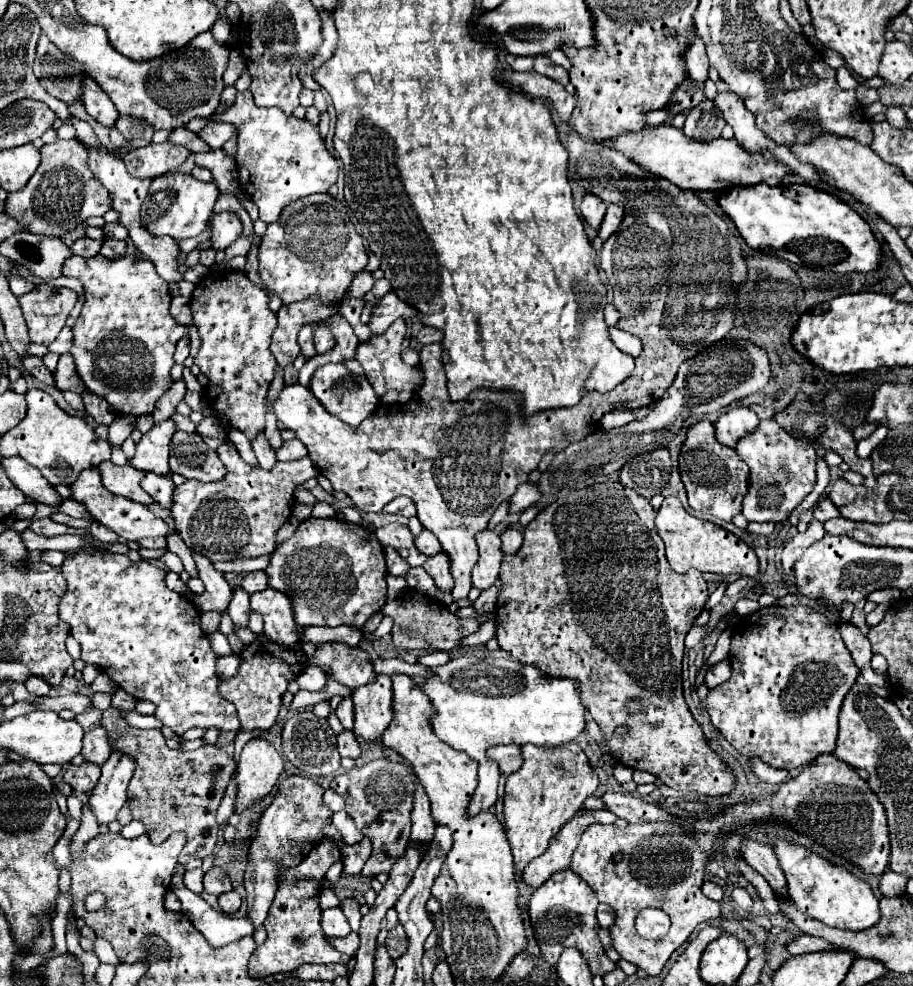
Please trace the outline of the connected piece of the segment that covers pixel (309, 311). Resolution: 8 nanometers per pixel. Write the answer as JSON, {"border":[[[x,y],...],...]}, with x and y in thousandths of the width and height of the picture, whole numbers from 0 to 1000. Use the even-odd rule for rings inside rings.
{"border":[[[345,300],[338,304],[330,304],[325,308],[308,310],[303,316],[303,333],[299,337],[296,355],[308,373],[321,369],[327,361],[325,353],[325,337],[338,329],[349,327],[371,314],[371,308],[352,308]]]}

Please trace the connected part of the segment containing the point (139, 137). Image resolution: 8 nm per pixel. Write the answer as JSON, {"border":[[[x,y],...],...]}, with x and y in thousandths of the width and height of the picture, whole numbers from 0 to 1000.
{"border":[[[130,118],[126,130],[139,140],[139,148],[124,152],[124,158],[133,158],[133,160],[139,158],[148,150],[165,146],[165,140],[168,140],[168,134],[170,134],[168,128],[159,126],[159,122],[146,122],[141,118]]]}

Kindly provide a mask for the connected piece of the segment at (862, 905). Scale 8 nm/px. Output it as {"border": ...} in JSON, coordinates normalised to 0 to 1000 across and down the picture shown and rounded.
{"border":[[[851,850],[847,856],[853,878],[862,890],[862,905],[866,913],[875,919],[877,925],[886,927],[893,933],[899,933],[906,939],[923,943],[947,943],[961,937],[963,933],[963,913],[958,911],[954,899],[932,886],[928,880],[917,878],[893,864],[886,864],[877,856]]]}

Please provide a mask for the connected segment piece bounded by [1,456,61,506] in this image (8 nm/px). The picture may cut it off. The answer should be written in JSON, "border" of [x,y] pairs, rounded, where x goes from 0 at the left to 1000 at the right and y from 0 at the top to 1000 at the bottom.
{"border":[[[14,462],[14,465],[5,465],[1,469],[1,473],[5,475],[8,483],[12,485],[12,489],[27,501],[34,503],[41,509],[47,509],[51,513],[62,513],[67,511],[65,501],[56,495],[56,491],[45,483],[45,479],[41,475],[36,475],[34,471],[30,471],[27,467]]]}

